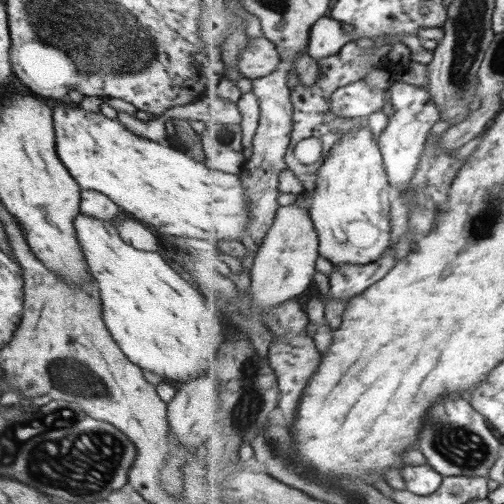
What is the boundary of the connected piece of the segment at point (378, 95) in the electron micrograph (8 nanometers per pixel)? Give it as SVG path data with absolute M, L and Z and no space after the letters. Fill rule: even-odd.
M364 79L354 82L334 92L330 98L330 110L345 118L367 118L370 114L379 113L385 108L386 89L371 86Z

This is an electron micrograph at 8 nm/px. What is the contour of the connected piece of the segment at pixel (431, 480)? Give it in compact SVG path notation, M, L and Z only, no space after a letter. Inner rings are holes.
M427 462L424 465L407 465L401 474L406 488L419 496L429 496L439 490L444 476Z

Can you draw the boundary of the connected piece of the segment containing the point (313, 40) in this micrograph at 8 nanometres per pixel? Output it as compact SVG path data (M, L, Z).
M323 17L314 24L310 36L309 54L319 60L337 54L352 38L352 32L343 30L343 22Z

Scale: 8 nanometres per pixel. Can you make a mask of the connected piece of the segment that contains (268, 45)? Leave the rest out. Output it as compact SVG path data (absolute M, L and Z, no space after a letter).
M265 36L250 39L238 60L238 69L242 76L249 79L269 76L281 65L285 63L279 48Z

